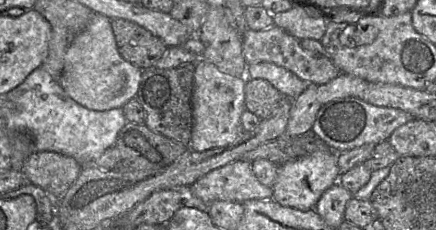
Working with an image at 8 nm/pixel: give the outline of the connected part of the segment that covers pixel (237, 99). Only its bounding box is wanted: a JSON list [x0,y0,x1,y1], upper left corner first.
[189,59,245,152]

